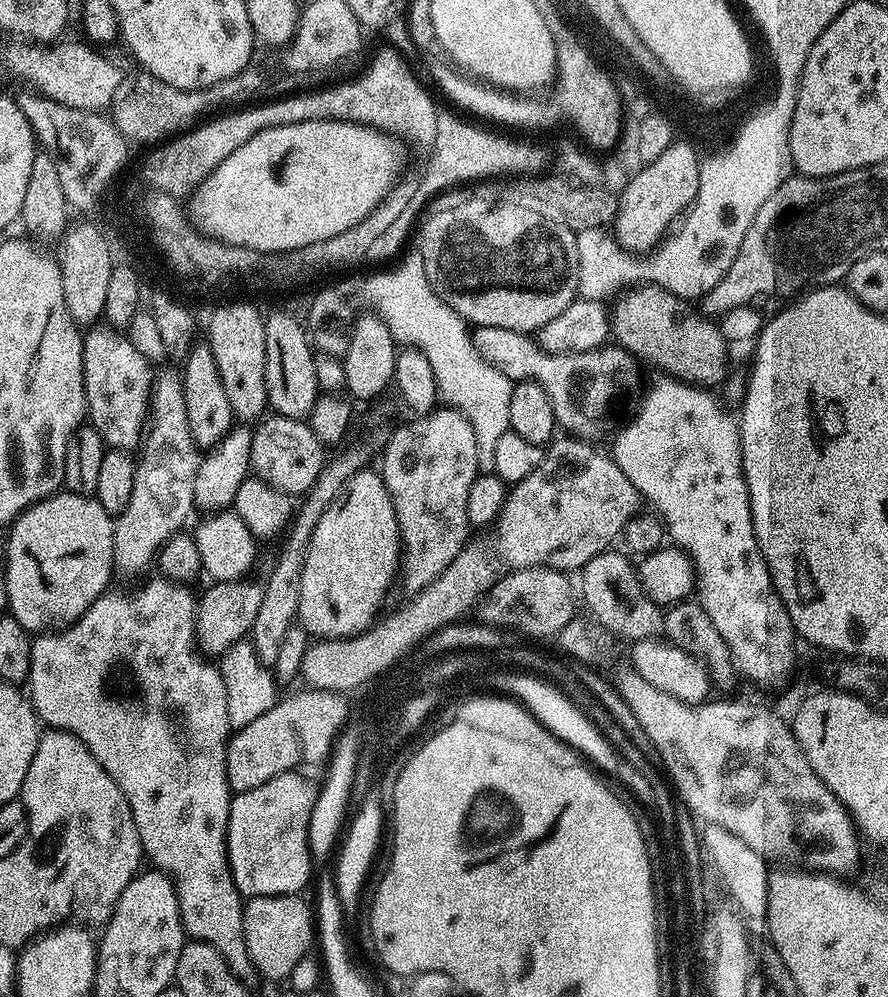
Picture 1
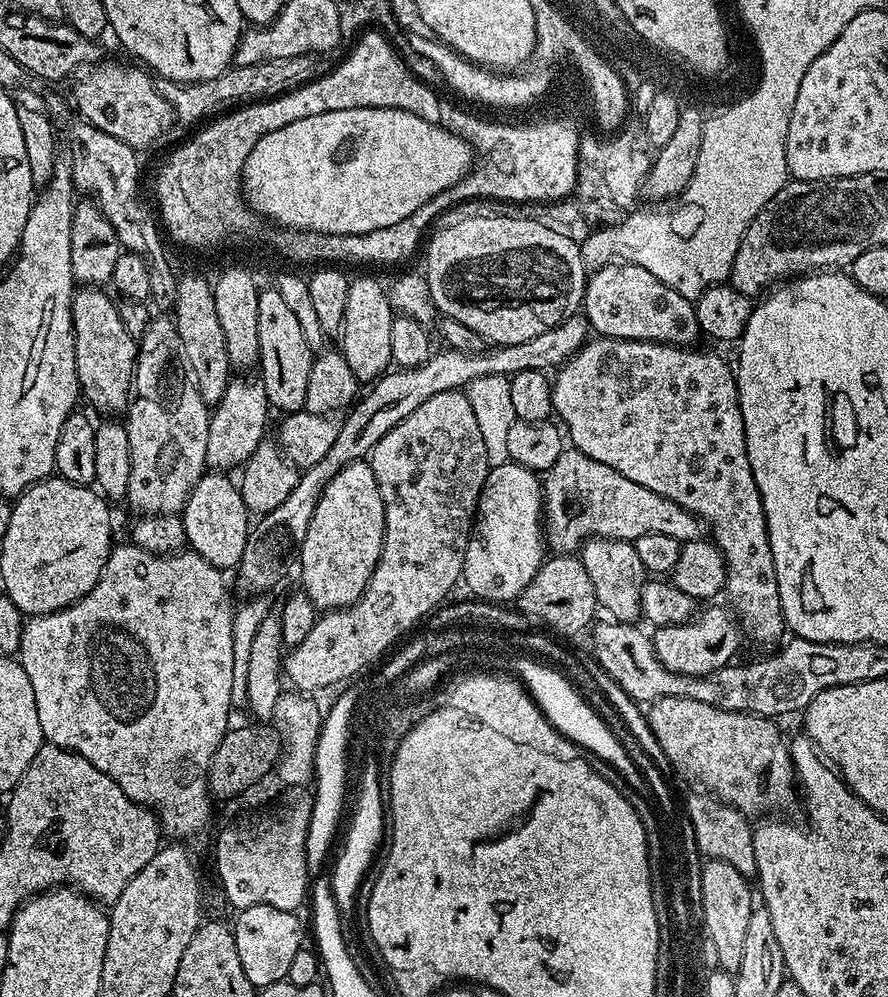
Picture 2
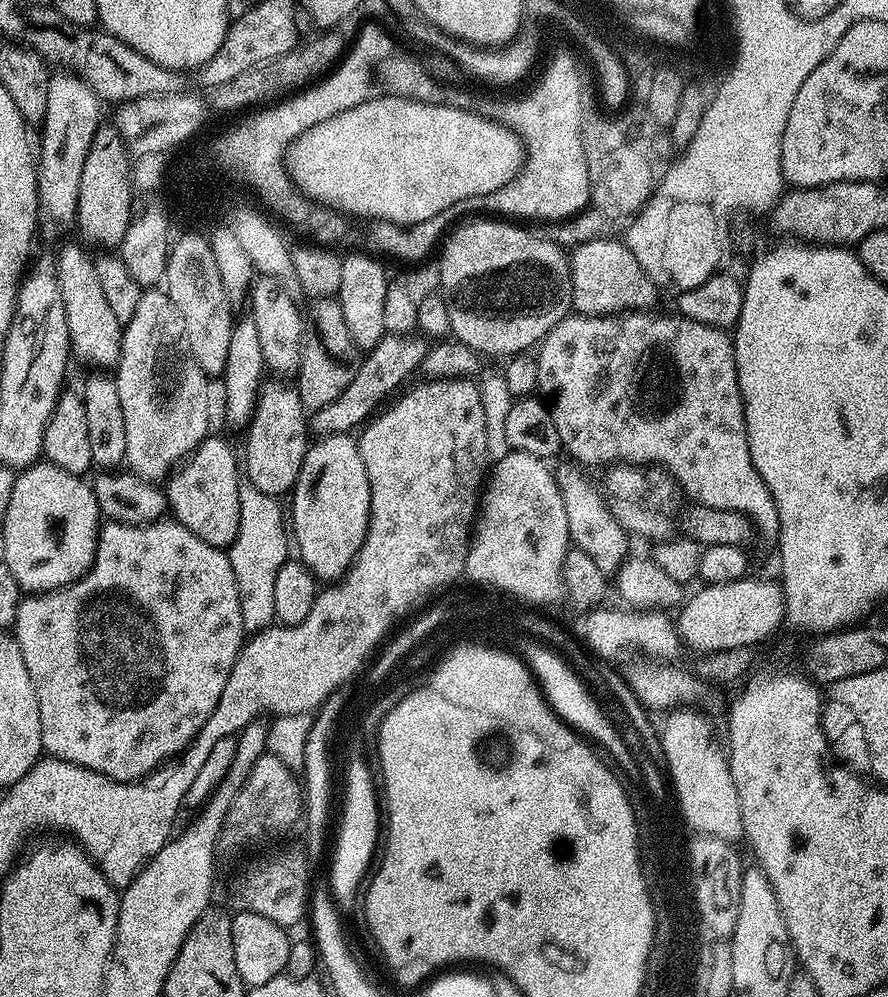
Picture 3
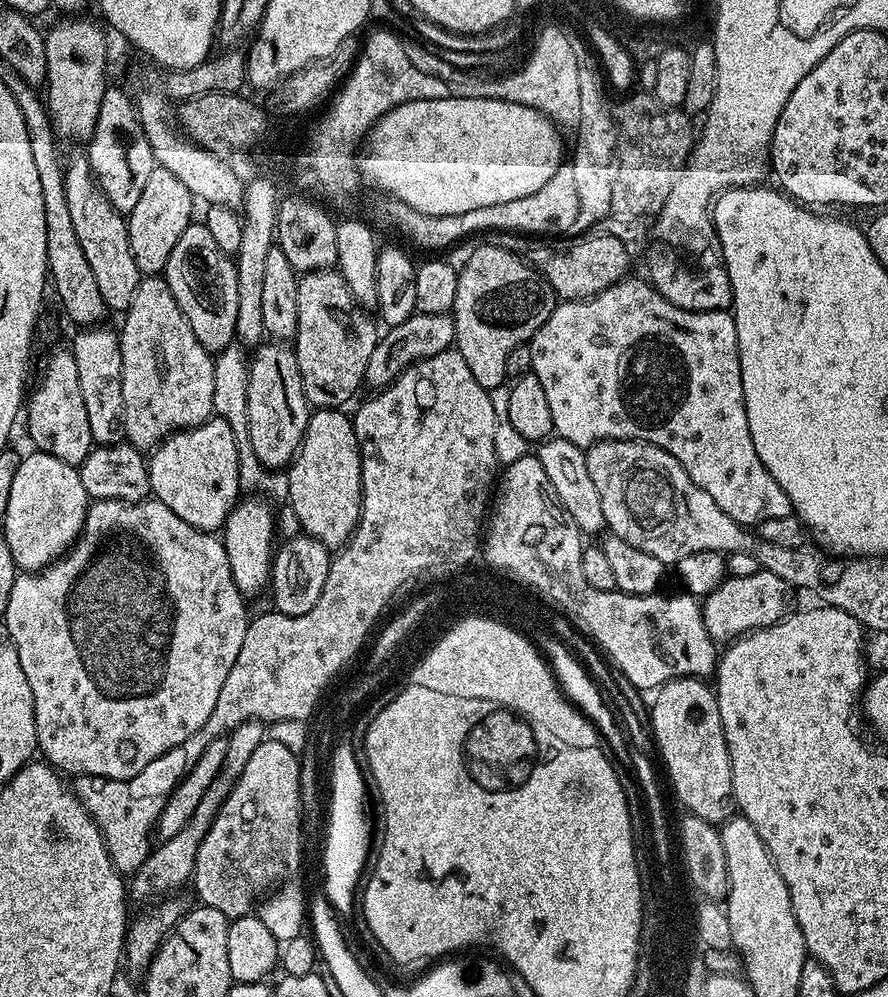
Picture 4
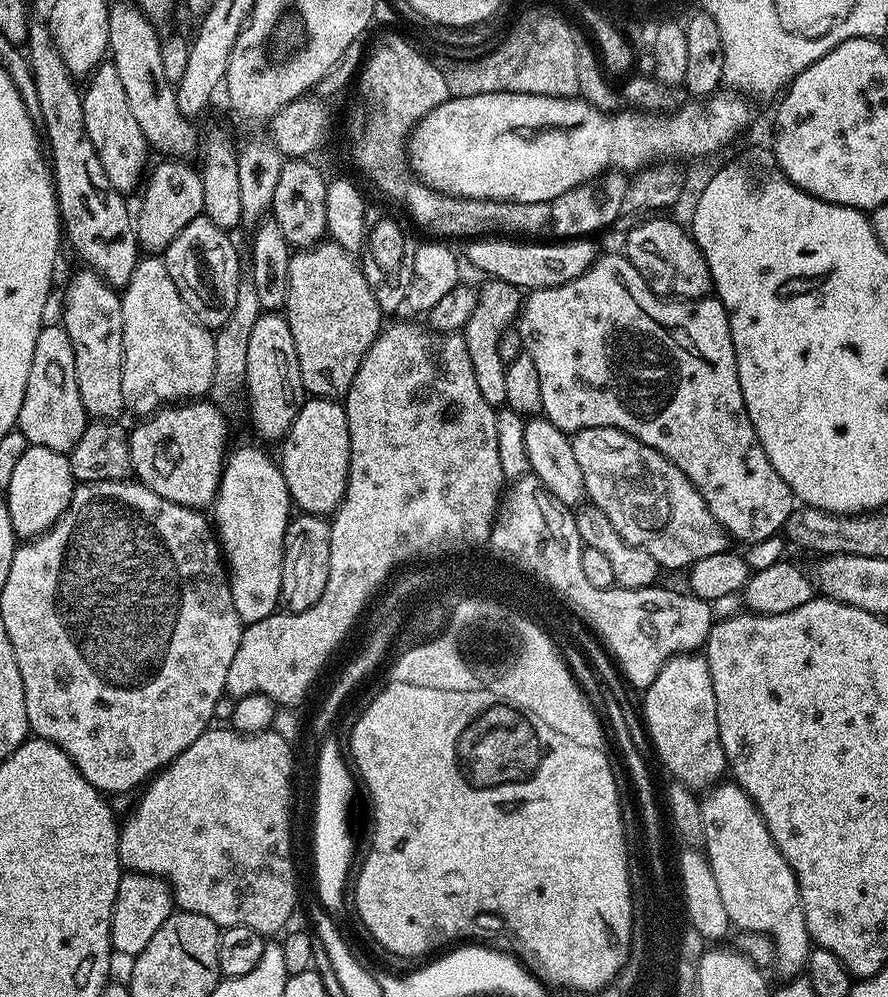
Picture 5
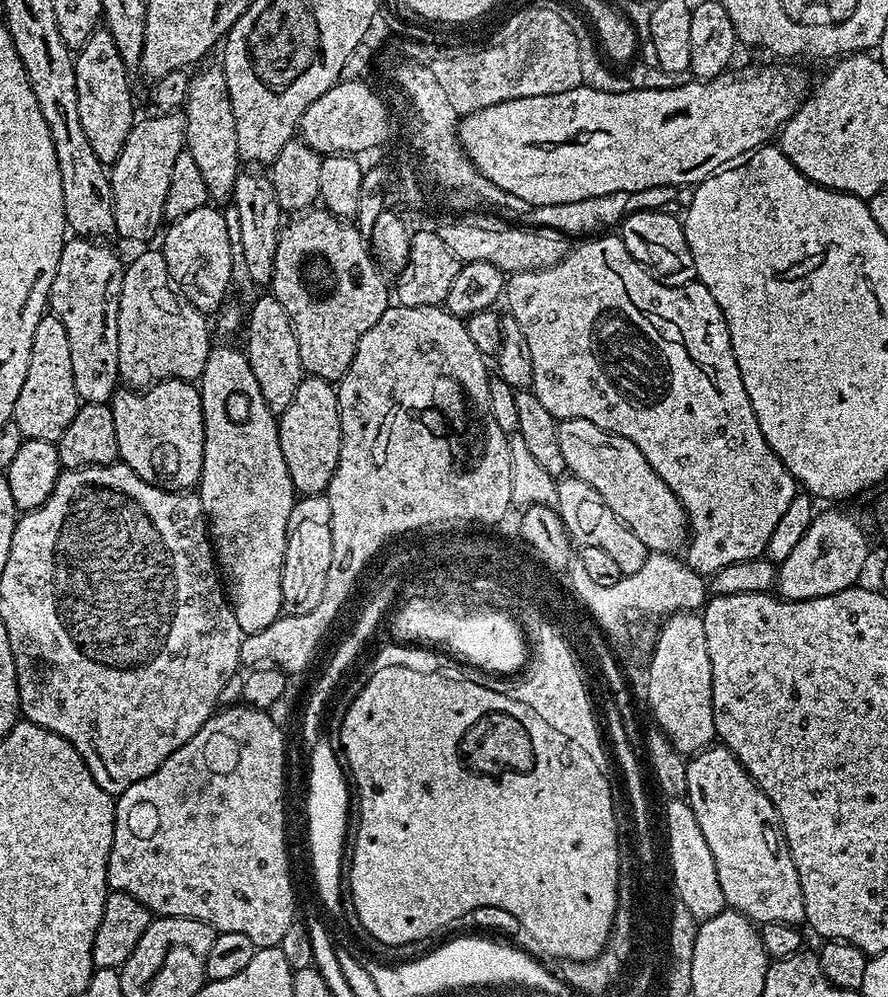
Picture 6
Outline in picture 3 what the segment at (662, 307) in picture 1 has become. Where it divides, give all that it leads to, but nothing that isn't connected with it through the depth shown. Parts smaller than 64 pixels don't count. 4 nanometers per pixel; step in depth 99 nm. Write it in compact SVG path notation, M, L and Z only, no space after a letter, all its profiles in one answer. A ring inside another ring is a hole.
M603 238L573 247L568 265L572 279L572 306L581 316L610 316L622 312L642 312L657 307L661 289L638 266L623 239Z

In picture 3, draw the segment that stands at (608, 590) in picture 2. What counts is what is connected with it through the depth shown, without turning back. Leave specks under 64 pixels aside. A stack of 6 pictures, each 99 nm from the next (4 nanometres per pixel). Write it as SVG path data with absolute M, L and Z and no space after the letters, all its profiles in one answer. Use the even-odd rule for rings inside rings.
M571 458L561 459L560 462L560 465L555 465L554 471L556 473L556 481L558 482L558 490L562 494L562 506L566 506L568 539L575 547L581 548L586 554L590 554L590 558L594 558L594 562L598 565L598 570L602 570L605 574L615 574L630 555L630 549L628 549L630 533L614 518L611 508L606 503L605 493L598 487L597 481L595 484L584 473L587 472L585 465L578 464Z

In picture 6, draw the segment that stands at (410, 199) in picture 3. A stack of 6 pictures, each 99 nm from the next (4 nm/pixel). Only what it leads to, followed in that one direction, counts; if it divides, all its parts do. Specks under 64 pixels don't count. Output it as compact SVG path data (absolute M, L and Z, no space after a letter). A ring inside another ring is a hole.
M764 64L761 68L736 68L718 74L709 80L693 79L686 85L674 86L672 89L640 89L631 88L624 93L603 93L600 90L581 86L571 88L562 94L546 94L534 98L514 98L510 102L498 102L497 105L486 106L465 115L458 124L458 139L470 162L479 172L495 186L506 190L513 196L531 205L534 204L569 204L582 202L586 198L598 198L615 192L646 192L654 187L695 186L707 176L713 176L721 168L739 161L756 151L765 142L777 135L786 121L796 112L801 100L806 95L806 89L800 85L800 76L796 72L788 73L784 68L771 68Z

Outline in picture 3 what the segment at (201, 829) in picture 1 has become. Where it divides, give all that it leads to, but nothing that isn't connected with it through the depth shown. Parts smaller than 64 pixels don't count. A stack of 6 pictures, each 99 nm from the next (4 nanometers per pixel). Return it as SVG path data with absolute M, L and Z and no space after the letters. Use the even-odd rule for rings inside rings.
M175 518L142 524L105 523L96 538L96 557L87 574L55 592L25 595L18 606L14 635L22 650L22 662L26 662L26 670L30 673L30 682L34 682L34 694L38 694L44 752L48 756L101 772L111 780L129 782L155 773L161 764L180 755L198 730L202 730L206 718L210 718L214 706L218 706L218 698L222 698L226 678L230 678L230 670L246 639L242 606L238 606L238 582L234 578L227 551L210 546L210 542L202 542L198 534L182 526Z

